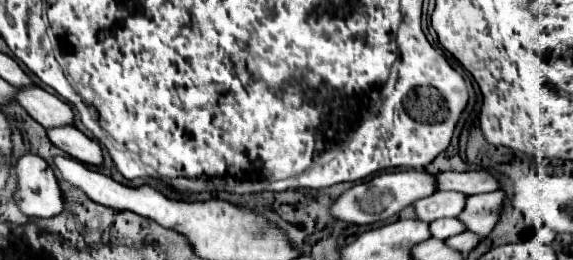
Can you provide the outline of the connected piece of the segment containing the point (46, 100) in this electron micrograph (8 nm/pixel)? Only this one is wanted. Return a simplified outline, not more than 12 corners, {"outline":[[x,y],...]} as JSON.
{"outline":[[25,87],[17,103],[45,129],[75,123],[69,103]]}

